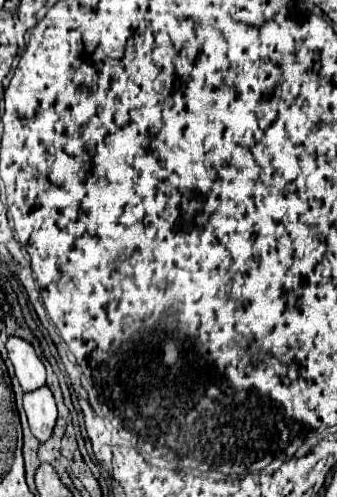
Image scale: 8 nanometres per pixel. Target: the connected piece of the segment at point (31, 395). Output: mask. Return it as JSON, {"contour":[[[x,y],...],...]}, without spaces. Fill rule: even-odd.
{"contour":[[[48,386],[24,394],[24,410],[28,424],[38,442],[46,442],[52,436],[56,424],[56,402]]]}

